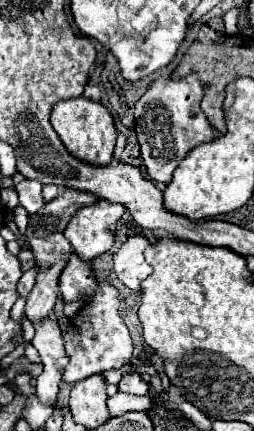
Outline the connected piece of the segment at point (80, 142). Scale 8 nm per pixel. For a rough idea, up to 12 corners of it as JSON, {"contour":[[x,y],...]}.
{"contour":[[56,103],[50,123],[72,157],[112,163],[116,127],[102,103]]}

